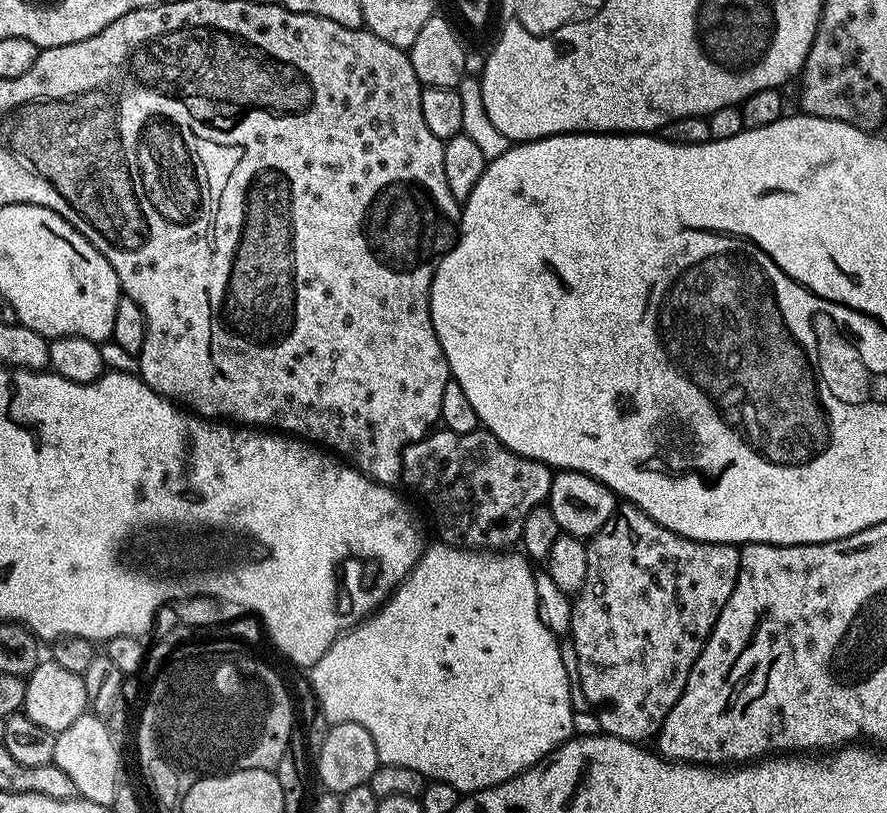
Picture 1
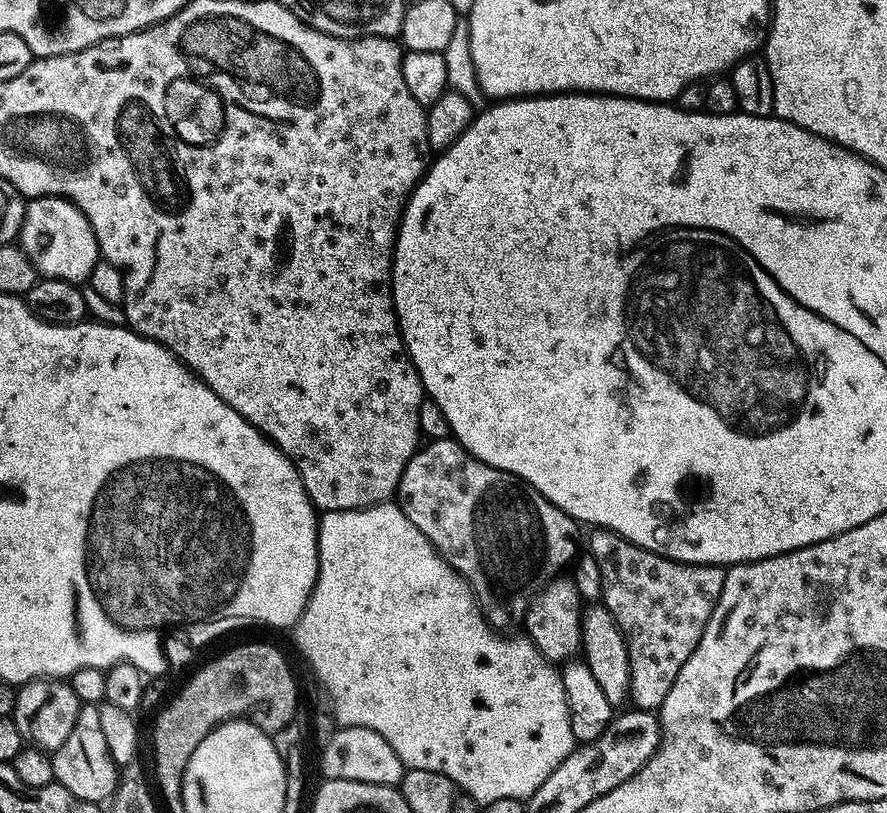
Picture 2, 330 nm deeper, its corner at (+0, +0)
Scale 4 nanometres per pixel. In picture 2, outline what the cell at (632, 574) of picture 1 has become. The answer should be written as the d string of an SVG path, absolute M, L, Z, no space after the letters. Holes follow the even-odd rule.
M601 528L593 531L592 539L586 544L589 553L593 550L600 550L602 544L610 544L612 546L612 556L610 558L597 558L597 562L602 562L601 578L606 578L606 584L600 587L600 595L602 603L608 609L608 613L614 618L614 622L618 626L618 630L624 636L626 642L626 650L628 651L628 691L630 700L636 704L635 707L640 710L658 710L662 706L662 702L666 698L666 694L670 690L670 686L674 686L674 678L678 678L678 670L682 670L682 666L686 666L686 658L690 658L690 654L694 654L694 650L698 646L698 642L702 638L702 634L706 630L706 626L710 622L710 614L714 610L714 606L718 602L718 598L722 594L722 586L724 585L725 569L718 564L684 564L681 560L668 560L665 556L660 556L656 552L646 551L636 544L631 544L624 536L619 536L617 532L611 532L608 528Z

